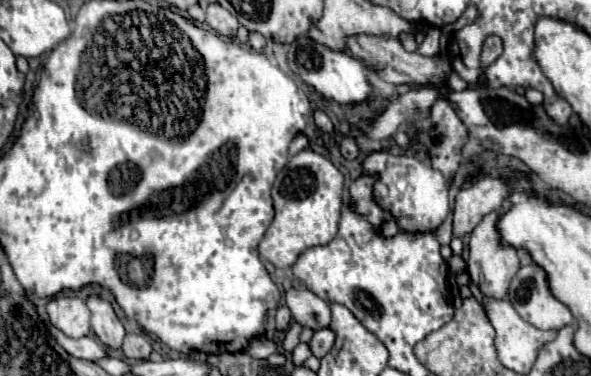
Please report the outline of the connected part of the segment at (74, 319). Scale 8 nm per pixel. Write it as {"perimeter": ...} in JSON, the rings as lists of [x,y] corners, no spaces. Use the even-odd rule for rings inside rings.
{"perimeter":[[[54,297],[48,305],[50,325],[68,337],[84,337],[90,331],[90,311],[80,297]]]}

